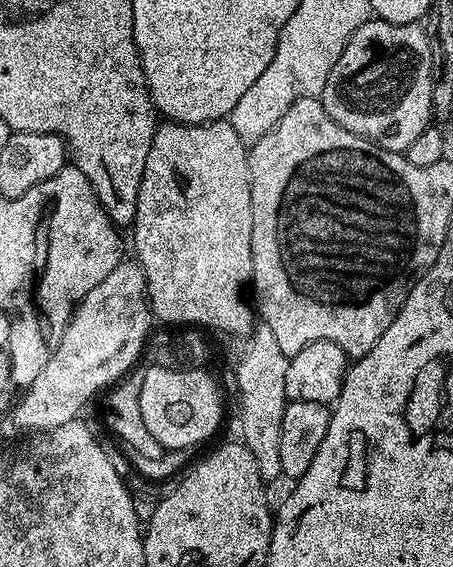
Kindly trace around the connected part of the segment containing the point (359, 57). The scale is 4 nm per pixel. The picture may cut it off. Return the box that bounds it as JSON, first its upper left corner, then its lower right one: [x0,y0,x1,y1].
[322,17,433,152]

